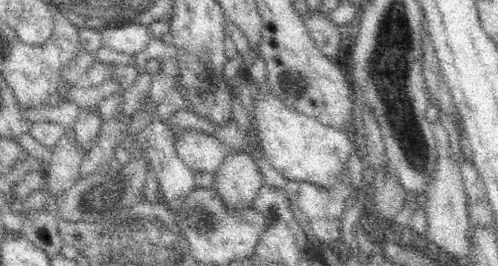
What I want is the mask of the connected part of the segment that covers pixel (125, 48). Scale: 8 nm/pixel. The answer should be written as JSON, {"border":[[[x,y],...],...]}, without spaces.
{"border":[[[140,23],[121,24],[97,30],[101,47],[108,47],[114,53],[134,56],[150,41],[149,27]]]}

